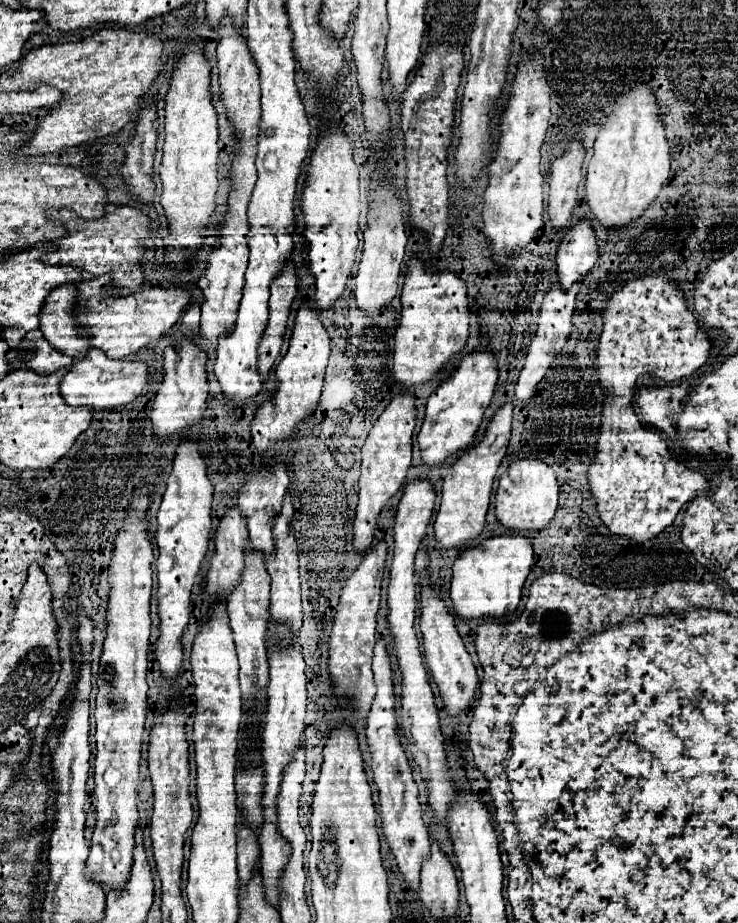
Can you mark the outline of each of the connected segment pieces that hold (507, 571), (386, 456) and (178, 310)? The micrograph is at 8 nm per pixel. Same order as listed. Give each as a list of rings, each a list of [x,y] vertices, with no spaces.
[[[522,535],[492,537],[468,551],[464,551],[454,563],[450,599],[454,613],[460,619],[482,617],[506,617],[512,615],[520,603],[524,581],[532,567],[532,545]]]
[[[396,395],[384,413],[374,423],[370,435],[362,447],[362,475],[360,475],[360,493],[358,507],[354,517],[354,553],[364,553],[376,541],[378,517],[384,509],[386,501],[396,495],[396,491],[404,485],[406,473],[412,461],[412,433],[416,425],[416,407],[414,395]]]
[[[112,275],[78,283],[78,291],[80,307],[84,311],[78,321],[84,327],[84,333],[90,337],[90,345],[106,351],[106,355],[112,359],[132,357],[138,349],[162,337],[188,307],[188,289],[182,287],[144,287],[138,293],[116,295]]]

